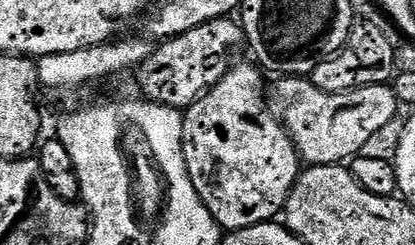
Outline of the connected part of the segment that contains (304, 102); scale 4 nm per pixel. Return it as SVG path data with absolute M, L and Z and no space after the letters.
M301 75L274 80L267 101L306 166L340 165L360 154L363 143L398 116L399 102L388 84L353 89L350 93L328 93Z

